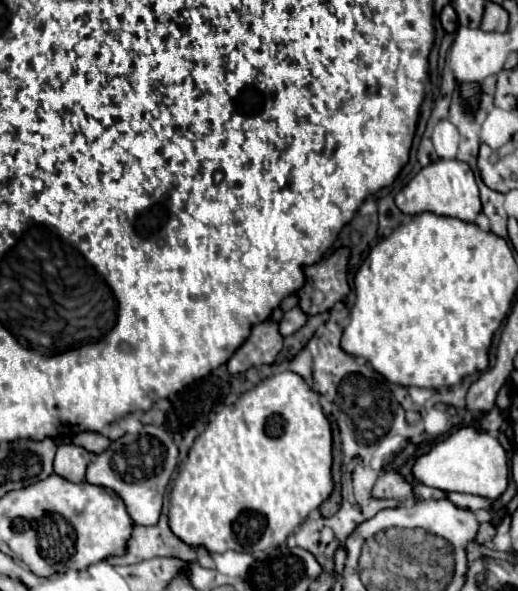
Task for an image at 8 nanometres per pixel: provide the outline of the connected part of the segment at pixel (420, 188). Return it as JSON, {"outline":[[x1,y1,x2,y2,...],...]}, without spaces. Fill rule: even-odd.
{"outline":[[439,159,427,167,423,167,397,195,395,195,395,205,405,213,405,215,419,215,425,211,431,211,435,215,445,215,445,217,455,217,465,223,473,223,475,217,481,213,481,201,479,201,479,189,473,177,473,171,453,159,445,161]]}

